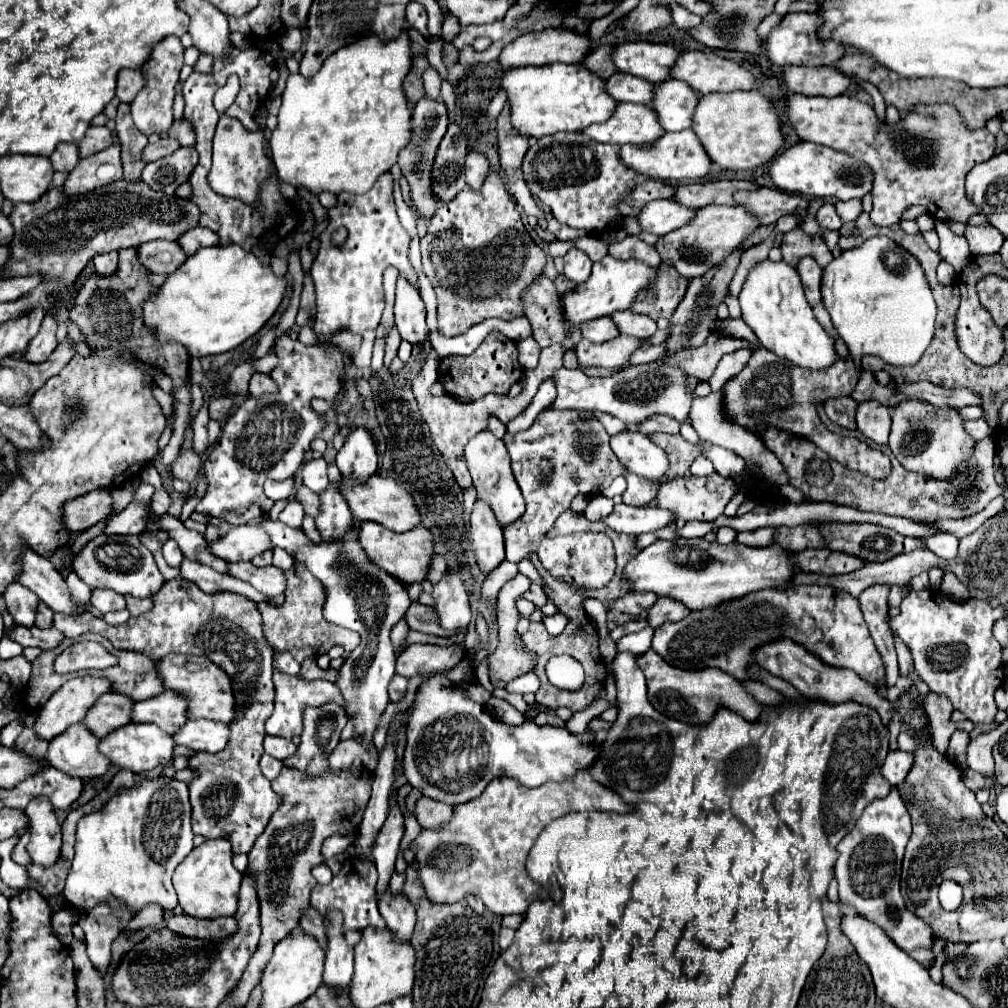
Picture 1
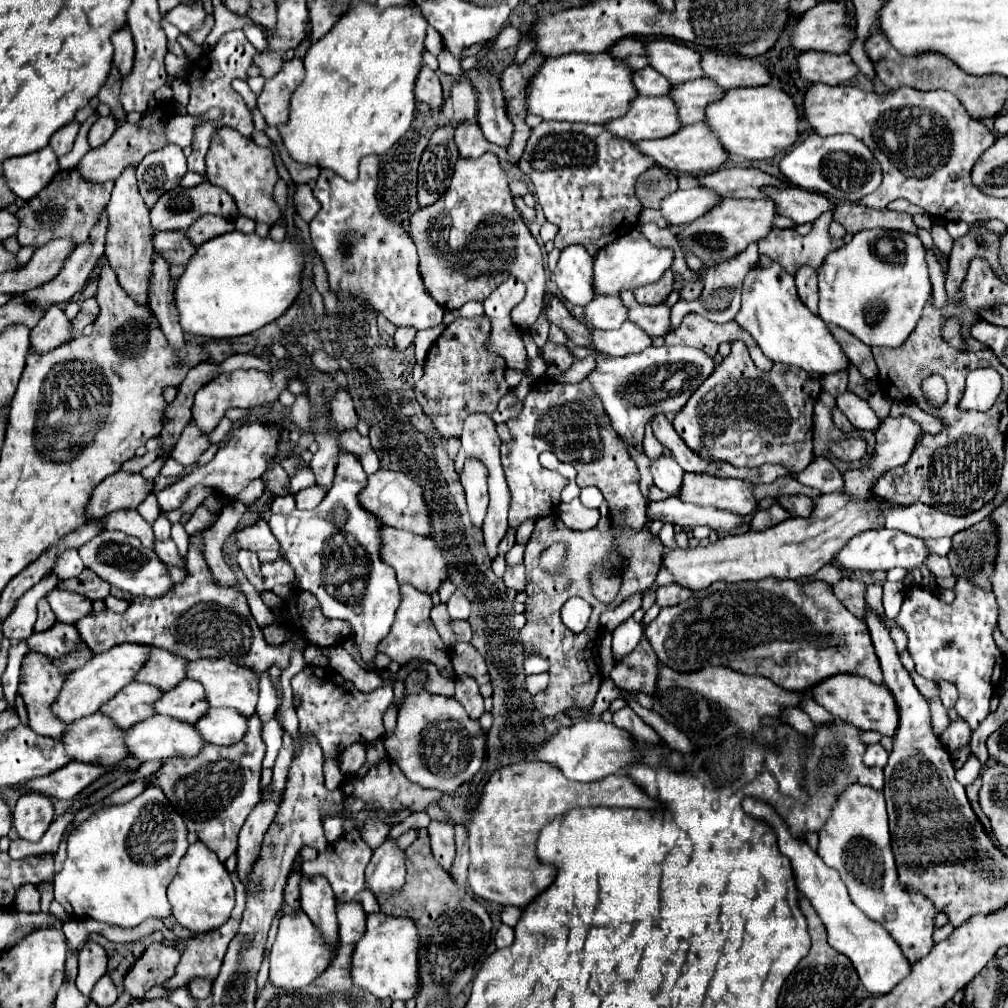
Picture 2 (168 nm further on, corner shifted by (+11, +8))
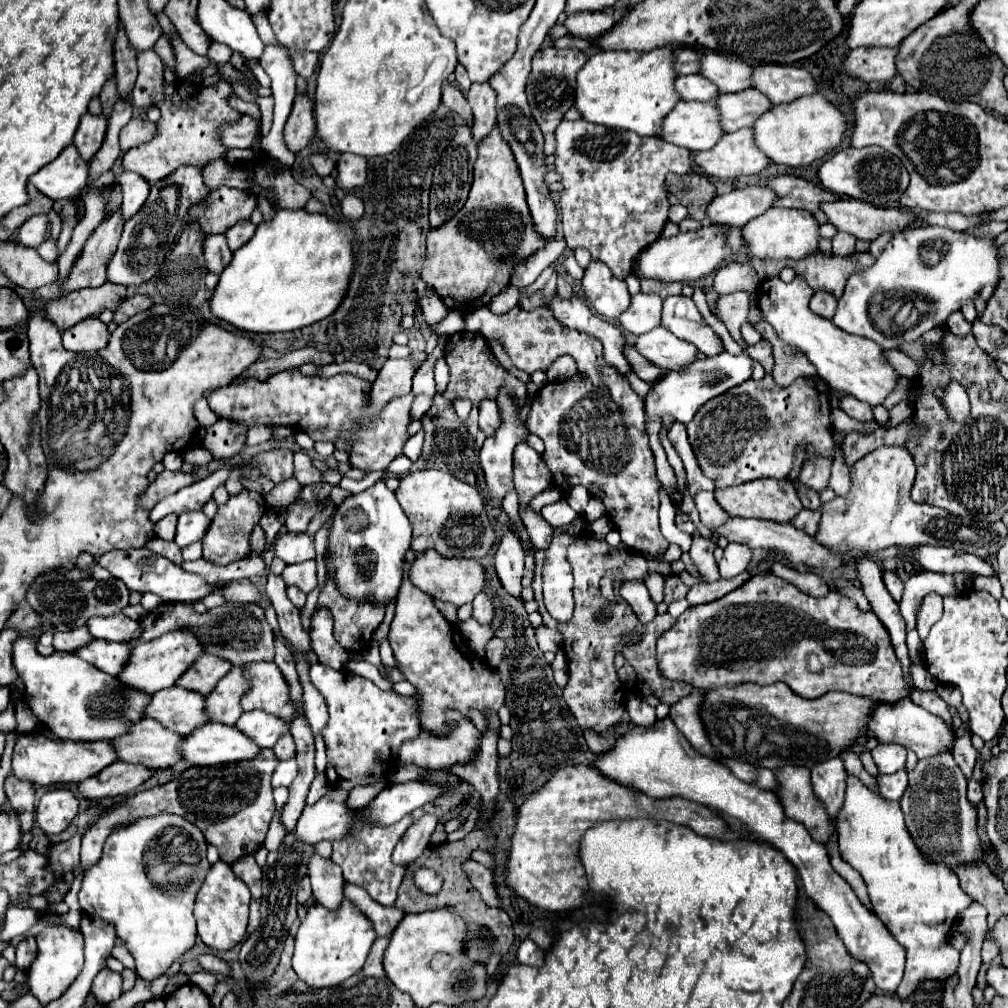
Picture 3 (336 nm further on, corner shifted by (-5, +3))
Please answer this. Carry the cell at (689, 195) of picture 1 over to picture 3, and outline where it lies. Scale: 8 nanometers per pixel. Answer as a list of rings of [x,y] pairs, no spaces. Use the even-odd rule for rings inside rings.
[[[774,176],[774,178],[766,180],[766,186],[776,190],[776,194],[778,194],[776,206],[808,210],[810,214],[816,216],[816,220],[820,224],[828,222],[826,214],[820,210],[820,204],[842,200],[842,196],[828,192],[828,190],[824,190],[804,178],[798,178],[798,176]]]

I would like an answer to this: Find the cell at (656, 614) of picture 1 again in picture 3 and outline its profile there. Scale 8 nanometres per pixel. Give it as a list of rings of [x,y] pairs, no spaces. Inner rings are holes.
[[[742,572],[730,580],[724,580],[724,578],[718,578],[716,582],[700,582],[700,584],[694,584],[686,596],[686,600],[690,602],[690,606],[698,606],[698,604],[706,604],[706,602],[714,602],[722,596],[726,596],[728,592],[740,588],[744,582],[748,582],[752,578],[750,572]]]

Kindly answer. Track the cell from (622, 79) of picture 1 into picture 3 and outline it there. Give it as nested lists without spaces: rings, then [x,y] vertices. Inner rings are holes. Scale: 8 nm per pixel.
[[[700,74],[680,76],[676,80],[676,90],[680,90],[684,100],[716,100],[720,96],[720,90]]]

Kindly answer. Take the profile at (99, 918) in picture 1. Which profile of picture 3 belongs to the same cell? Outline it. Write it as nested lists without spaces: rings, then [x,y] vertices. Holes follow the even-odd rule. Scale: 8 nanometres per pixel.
[[[104,968],[104,972],[100,972],[92,982],[92,994],[96,996],[96,1000],[102,1000],[102,1002],[116,1000],[122,994],[120,974]]]

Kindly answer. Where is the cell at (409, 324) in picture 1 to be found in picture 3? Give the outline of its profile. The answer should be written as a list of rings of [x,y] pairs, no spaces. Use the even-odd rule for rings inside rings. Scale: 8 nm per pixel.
[[[412,352],[408,358],[402,360],[388,360],[384,368],[380,370],[374,386],[372,386],[372,404],[368,406],[368,412],[382,410],[392,398],[400,394],[408,394],[412,390],[412,376],[416,372],[414,360],[424,362],[424,352]]]

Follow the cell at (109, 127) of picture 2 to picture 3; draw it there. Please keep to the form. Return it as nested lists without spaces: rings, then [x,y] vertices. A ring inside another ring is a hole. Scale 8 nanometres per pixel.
[[[134,116],[132,122],[128,122],[128,126],[124,126],[124,130],[120,132],[120,146],[122,150],[130,150],[134,146],[150,142],[156,136],[156,132],[158,130],[154,122],[150,122],[148,118]]]

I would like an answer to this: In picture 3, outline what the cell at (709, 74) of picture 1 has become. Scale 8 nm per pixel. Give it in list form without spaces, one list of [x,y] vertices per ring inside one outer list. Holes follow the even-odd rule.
[[[764,64],[754,70],[754,88],[766,94],[772,104],[792,102],[802,96],[810,96],[818,90],[812,74],[798,66]]]

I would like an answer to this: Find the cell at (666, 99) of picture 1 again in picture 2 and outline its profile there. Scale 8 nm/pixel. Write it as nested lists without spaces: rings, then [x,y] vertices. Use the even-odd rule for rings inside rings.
[[[706,77],[686,81],[680,85],[672,85],[670,99],[678,109],[678,119],[682,125],[692,125],[704,119],[704,105],[718,101],[722,97],[722,89],[716,89]]]

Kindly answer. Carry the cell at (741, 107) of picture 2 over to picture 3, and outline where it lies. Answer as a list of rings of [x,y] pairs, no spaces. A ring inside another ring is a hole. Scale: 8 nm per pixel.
[[[812,94],[790,104],[778,104],[772,112],[762,114],[754,124],[754,136],[760,150],[764,150],[772,162],[800,168],[834,152],[842,144],[846,126],[846,116],[834,104],[830,104],[822,94]]]

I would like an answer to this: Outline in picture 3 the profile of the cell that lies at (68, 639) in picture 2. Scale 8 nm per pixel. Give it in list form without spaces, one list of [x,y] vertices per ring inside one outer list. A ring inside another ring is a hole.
[[[92,640],[92,644],[84,646],[84,650],[76,650],[76,656],[84,658],[86,662],[94,664],[96,668],[118,676],[122,668],[128,664],[132,656],[132,648],[128,644],[116,644],[116,642],[104,642],[104,640]]]

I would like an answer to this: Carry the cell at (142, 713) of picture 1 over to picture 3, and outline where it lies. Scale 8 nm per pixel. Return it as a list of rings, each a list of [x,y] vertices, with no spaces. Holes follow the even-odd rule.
[[[234,666],[216,686],[212,694],[208,694],[208,714],[212,714],[212,722],[236,724],[242,716],[240,698],[250,690],[250,680],[244,676],[244,666]]]

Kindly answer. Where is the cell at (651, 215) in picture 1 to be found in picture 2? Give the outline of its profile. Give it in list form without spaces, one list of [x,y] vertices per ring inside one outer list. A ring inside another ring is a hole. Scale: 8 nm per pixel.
[[[681,175],[678,177],[678,191],[660,201],[660,213],[670,225],[686,225],[708,213],[718,201],[720,197],[710,189],[702,189],[696,177]]]

